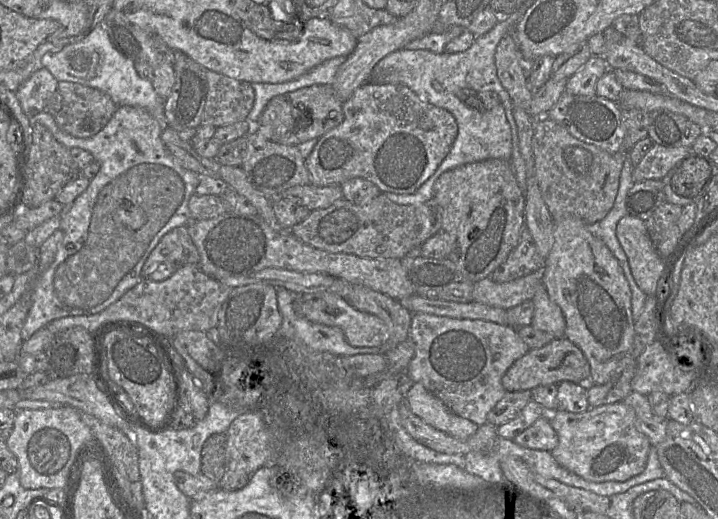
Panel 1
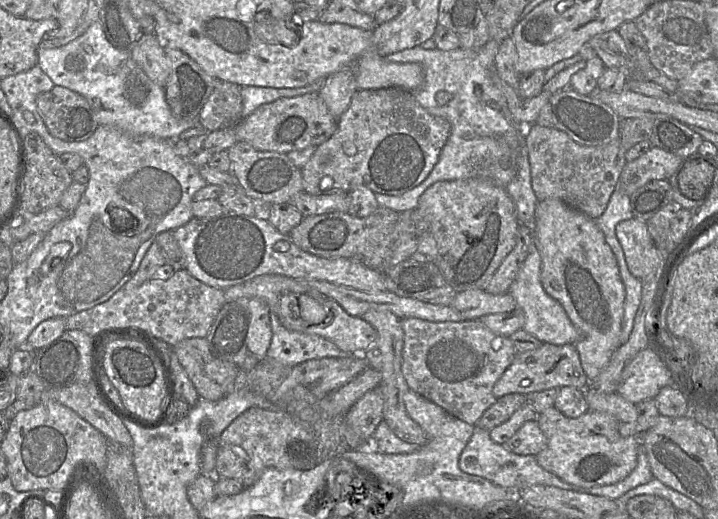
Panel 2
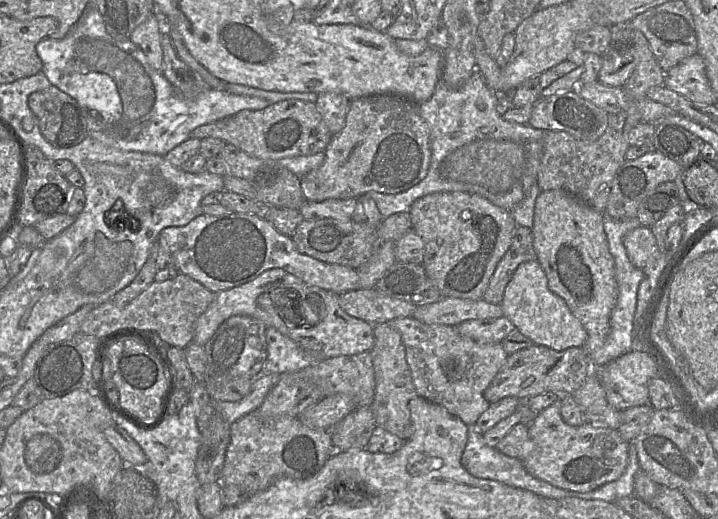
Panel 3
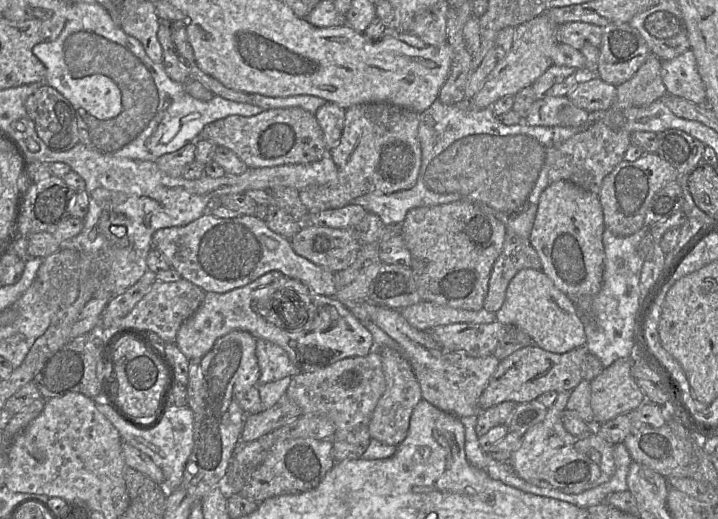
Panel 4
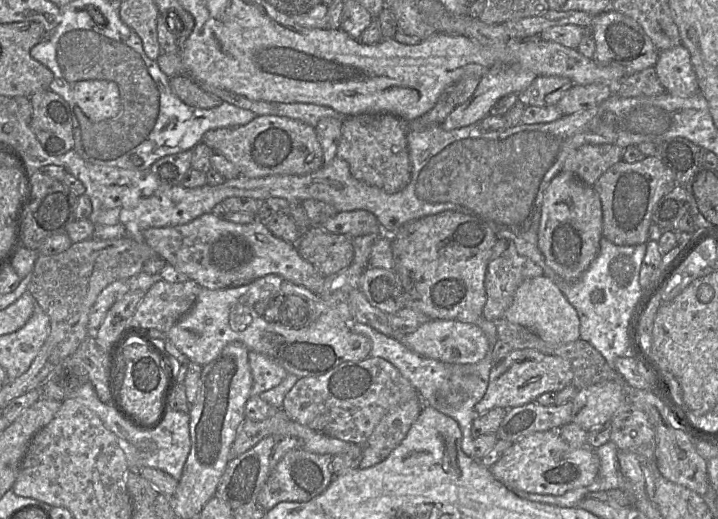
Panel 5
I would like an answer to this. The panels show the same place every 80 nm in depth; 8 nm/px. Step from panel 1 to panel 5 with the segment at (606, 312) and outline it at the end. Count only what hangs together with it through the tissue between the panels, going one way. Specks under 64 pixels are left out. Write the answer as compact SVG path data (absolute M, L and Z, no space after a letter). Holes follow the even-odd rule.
M560 171L546 187L541 206L538 246L546 264L567 281L575 281L580 278L599 254L602 226L602 203L594 187L584 183L572 172Z

